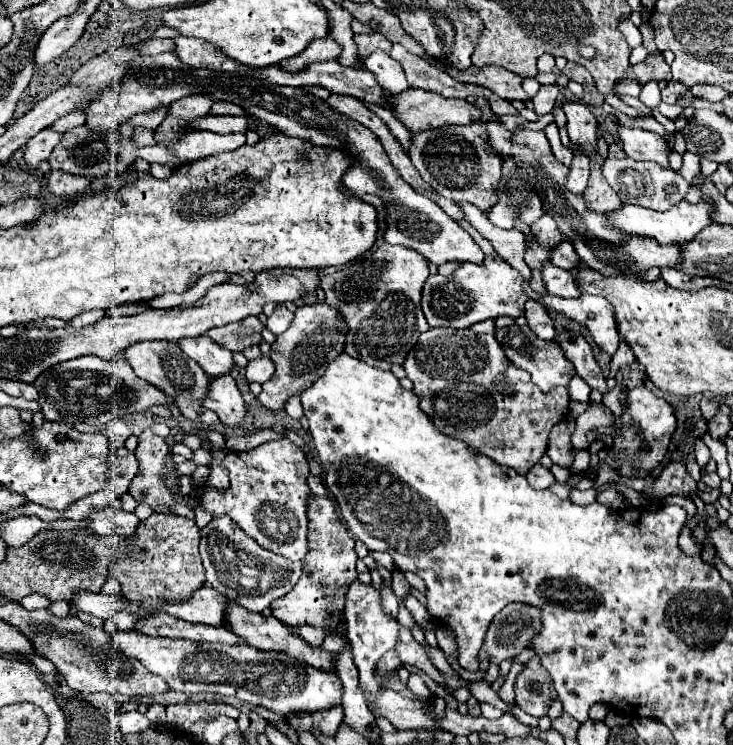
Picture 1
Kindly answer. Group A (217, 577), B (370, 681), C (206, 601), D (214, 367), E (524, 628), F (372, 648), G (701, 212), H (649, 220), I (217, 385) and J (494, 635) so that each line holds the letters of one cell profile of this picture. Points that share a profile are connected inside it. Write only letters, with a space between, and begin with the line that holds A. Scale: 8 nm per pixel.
A
B F
C
D
E J
G H
I

